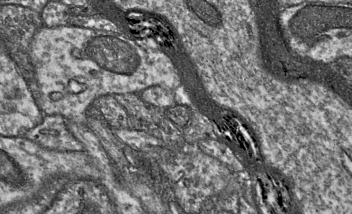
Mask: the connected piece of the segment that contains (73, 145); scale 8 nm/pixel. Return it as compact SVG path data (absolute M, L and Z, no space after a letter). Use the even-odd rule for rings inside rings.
M59 114L45 115L42 122L28 130L23 137L56 151L83 151L83 144L67 127L67 120Z

